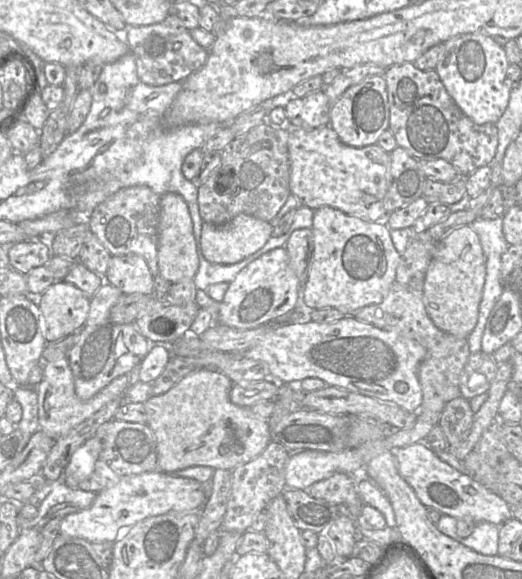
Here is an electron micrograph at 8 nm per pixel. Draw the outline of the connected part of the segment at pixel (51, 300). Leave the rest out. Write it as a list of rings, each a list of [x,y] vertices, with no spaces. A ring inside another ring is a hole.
[[[58,280],[37,297],[37,305],[43,316],[45,340],[56,342],[83,328],[90,299],[74,285]]]

